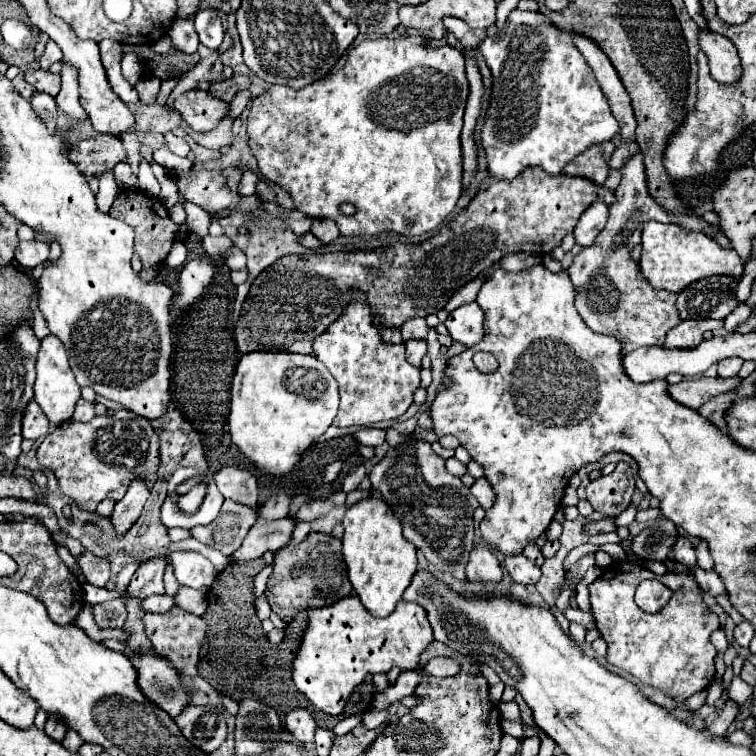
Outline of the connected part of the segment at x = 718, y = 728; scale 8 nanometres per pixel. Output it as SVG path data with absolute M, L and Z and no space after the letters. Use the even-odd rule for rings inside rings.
M727 701L725 703L725 709L721 711L715 711L713 715L709 715L705 719L705 729L715 735L715 737L725 737L727 733L727 727L735 721L735 715L739 711L739 705L735 701Z

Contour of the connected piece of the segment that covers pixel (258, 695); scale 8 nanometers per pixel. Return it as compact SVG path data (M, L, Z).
M263 557L245 561L245 563L235 561L235 563L227 565L219 573L217 581L211 585L211 589L207 593L209 607L203 615L203 619L207 621L207 635L205 635L205 643L201 647L199 675L207 683L211 683L219 693L229 695L235 701L247 699L247 697L259 699L259 701L267 699L263 703L277 709L279 717L283 717L293 707L309 709L311 715L315 717L317 725L325 727L325 729L333 729L341 719L345 719L353 713L367 711L373 703L373 699L371 699L373 689L371 689L371 683L365 683L365 681L353 691L353 697L347 699L347 707L345 707L347 711L343 711L337 717L317 713L315 707L297 691L295 683L291 681L293 659L297 657L297 651L285 651L285 649L281 649L281 645L267 641L267 635L261 629L261 619L255 615L253 579L263 567L265 567Z

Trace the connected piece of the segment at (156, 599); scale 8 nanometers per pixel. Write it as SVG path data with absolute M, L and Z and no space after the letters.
M153 595L143 601L143 609L153 611L153 613L165 613L173 607L175 607L175 597L171 595Z

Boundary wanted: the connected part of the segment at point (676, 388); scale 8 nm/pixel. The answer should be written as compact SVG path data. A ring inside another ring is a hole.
M701 377L701 379L683 379L677 385L669 385L669 395L677 399L685 407L701 407L713 395L721 395L725 391L735 391L741 385L741 377L721 379L721 377Z

